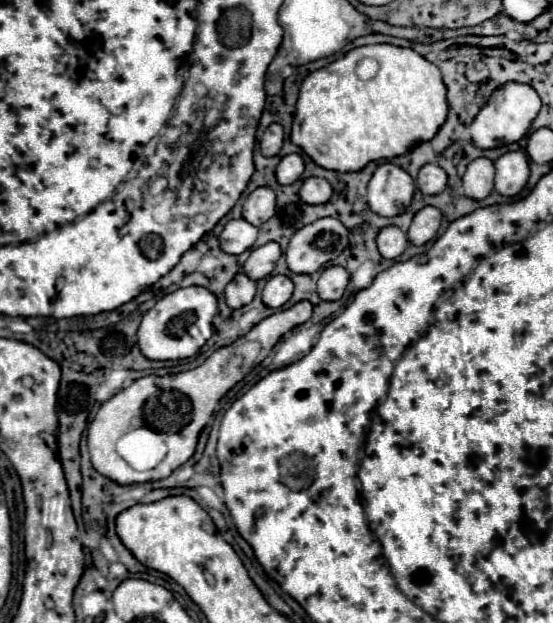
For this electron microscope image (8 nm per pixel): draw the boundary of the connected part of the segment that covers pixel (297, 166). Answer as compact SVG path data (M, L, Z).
M292 153L292 155L282 157L282 161L278 163L278 167L276 167L276 179L278 179L280 185L290 185L296 179L300 179L302 171L304 171L302 157L296 155L296 153Z

